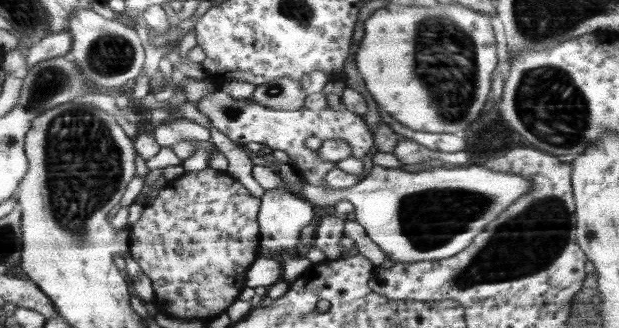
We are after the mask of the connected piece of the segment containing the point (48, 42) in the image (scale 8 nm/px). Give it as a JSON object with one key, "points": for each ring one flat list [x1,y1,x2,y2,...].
{"points":[[70,29,49,33,43,40,33,43,29,49,28,64,30,69,41,61,68,55,73,39]]}

